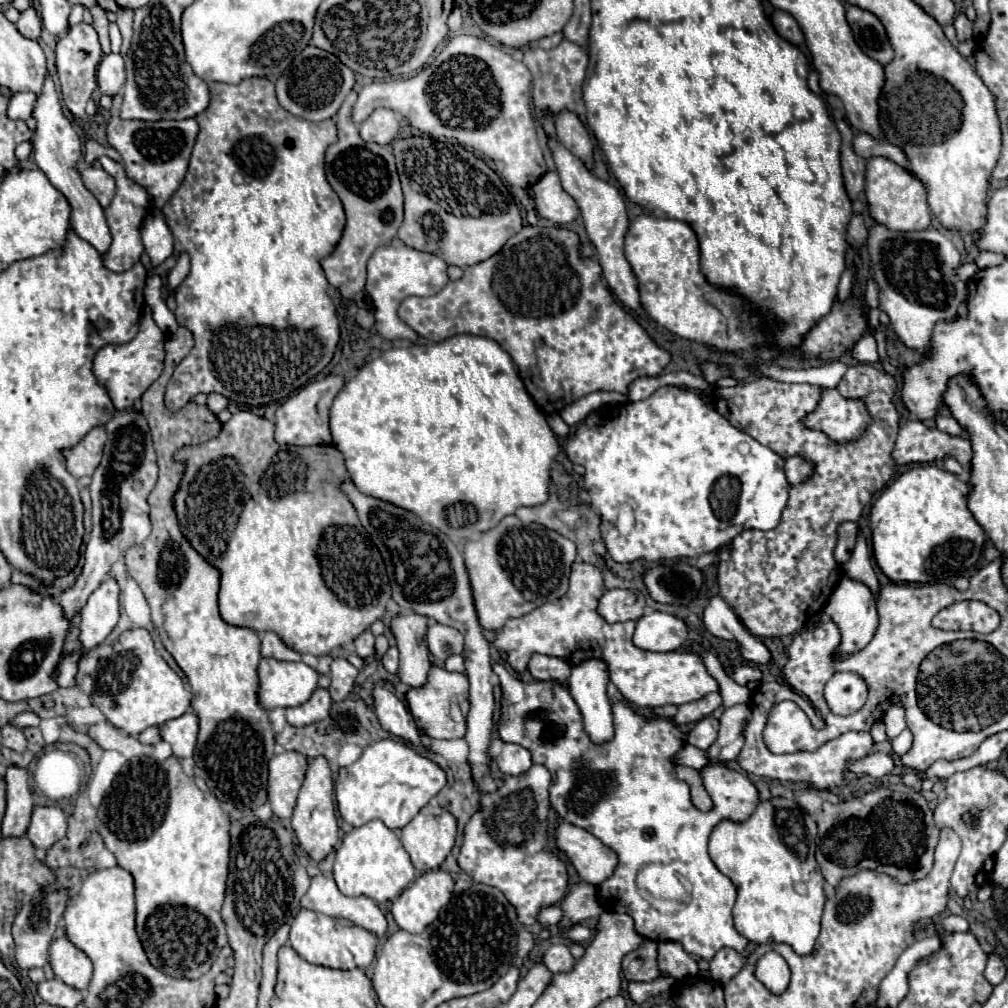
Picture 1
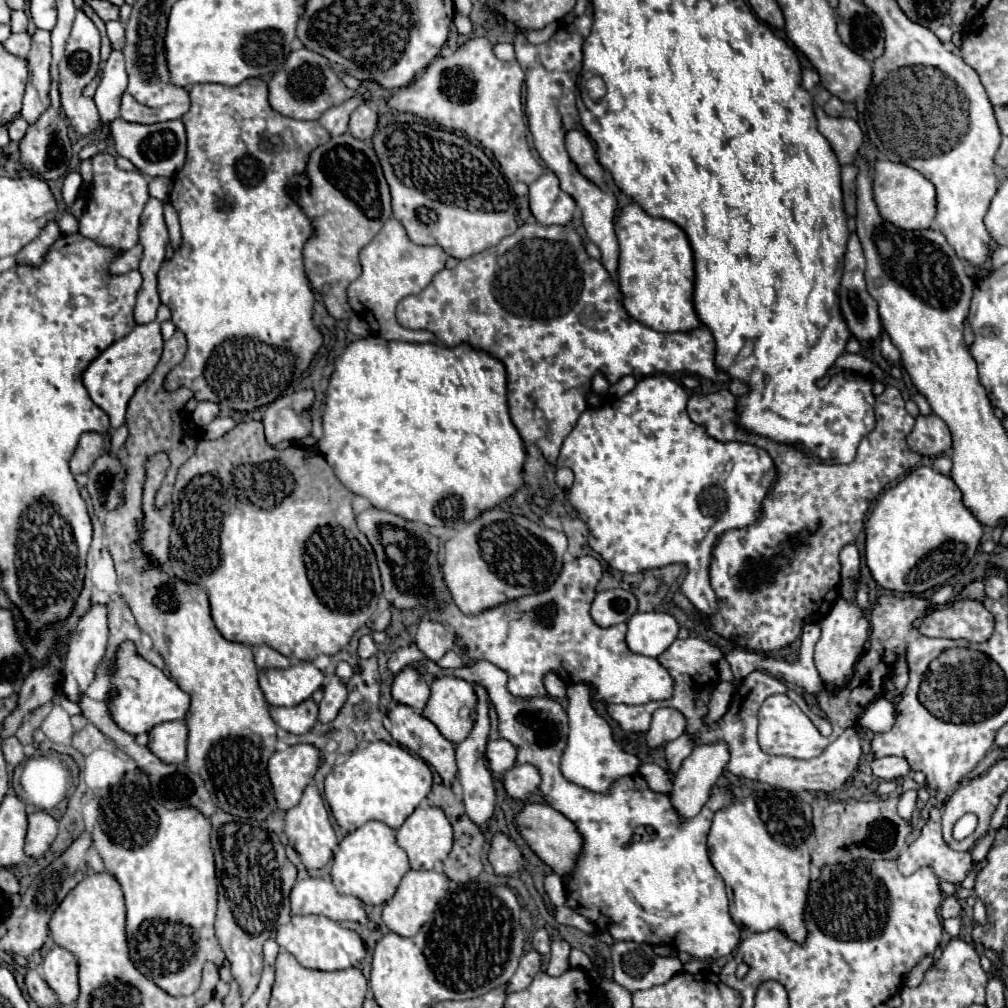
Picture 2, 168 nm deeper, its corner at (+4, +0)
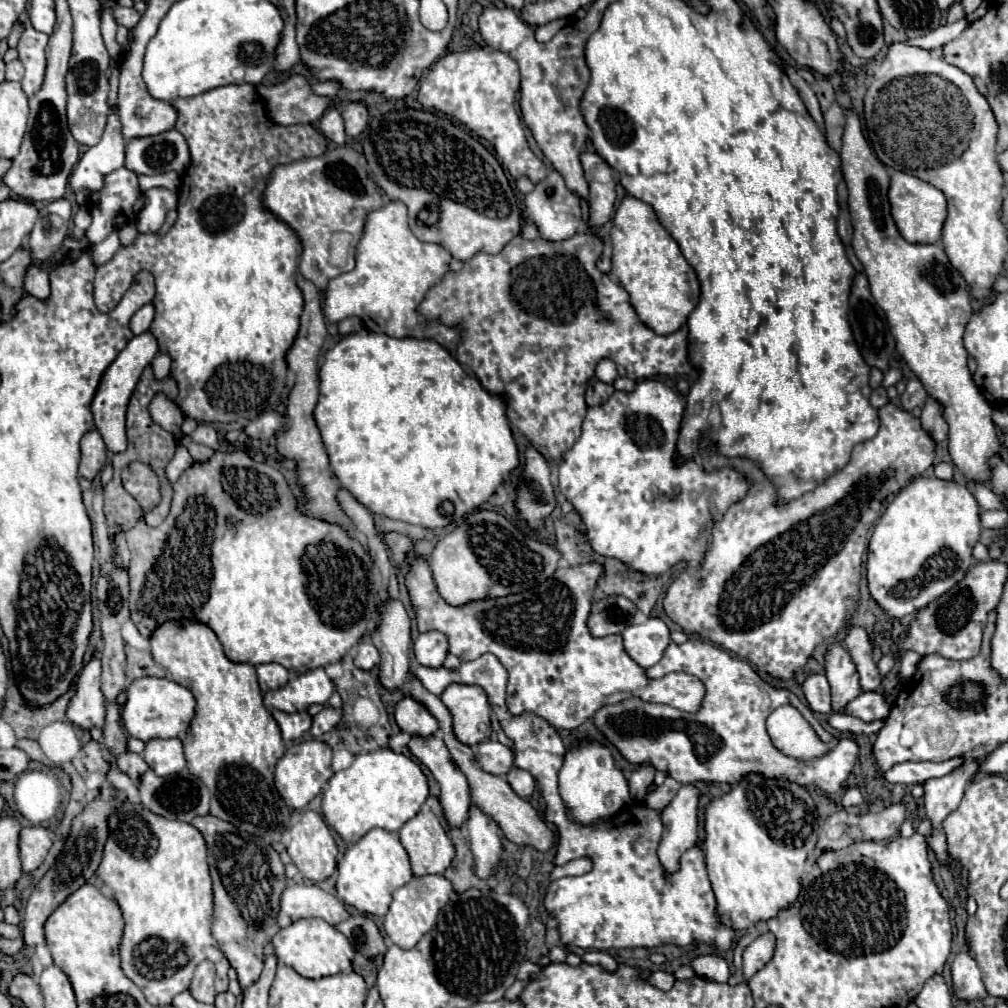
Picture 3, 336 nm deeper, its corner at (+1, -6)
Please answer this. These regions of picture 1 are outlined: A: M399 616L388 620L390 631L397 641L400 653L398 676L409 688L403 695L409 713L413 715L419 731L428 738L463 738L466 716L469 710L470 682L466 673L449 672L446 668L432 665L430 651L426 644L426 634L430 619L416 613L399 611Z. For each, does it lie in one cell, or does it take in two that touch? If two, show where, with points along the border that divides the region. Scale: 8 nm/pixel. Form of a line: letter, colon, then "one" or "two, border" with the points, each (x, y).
A: two, border (432, 665), (425, 682), (421, 686), (409, 687)

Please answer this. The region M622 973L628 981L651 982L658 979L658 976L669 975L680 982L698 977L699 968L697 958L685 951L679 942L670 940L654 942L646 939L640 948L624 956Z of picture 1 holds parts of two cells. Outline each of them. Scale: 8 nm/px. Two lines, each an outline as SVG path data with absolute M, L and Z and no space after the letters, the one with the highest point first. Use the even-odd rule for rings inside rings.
M646 939L640 948L622 960L622 973L628 981L651 982L662 975L657 965L658 942Z
M660 941L657 953L657 965L662 975L669 975L679 982L698 977L697 958L685 951L679 942Z

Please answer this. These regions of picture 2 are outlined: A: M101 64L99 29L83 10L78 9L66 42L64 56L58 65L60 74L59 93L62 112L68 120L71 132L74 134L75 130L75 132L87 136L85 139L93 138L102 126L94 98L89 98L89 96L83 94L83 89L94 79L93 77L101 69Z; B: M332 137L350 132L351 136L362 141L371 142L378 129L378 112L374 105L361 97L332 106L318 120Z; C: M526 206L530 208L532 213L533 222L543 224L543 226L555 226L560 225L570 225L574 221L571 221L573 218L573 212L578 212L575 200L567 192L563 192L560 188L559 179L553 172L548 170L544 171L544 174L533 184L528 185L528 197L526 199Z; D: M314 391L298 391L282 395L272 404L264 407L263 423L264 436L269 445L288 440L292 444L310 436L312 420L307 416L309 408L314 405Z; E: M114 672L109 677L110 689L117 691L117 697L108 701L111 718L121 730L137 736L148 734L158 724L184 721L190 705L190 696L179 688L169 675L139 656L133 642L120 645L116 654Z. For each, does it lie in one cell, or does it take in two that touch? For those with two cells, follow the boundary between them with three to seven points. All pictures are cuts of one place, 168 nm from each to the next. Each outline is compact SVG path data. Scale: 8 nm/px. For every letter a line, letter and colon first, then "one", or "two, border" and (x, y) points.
A: one
B: two, border (364, 103), (361, 103), (350, 114), (348, 118), (348, 131)
C: one
D: one
E: one

